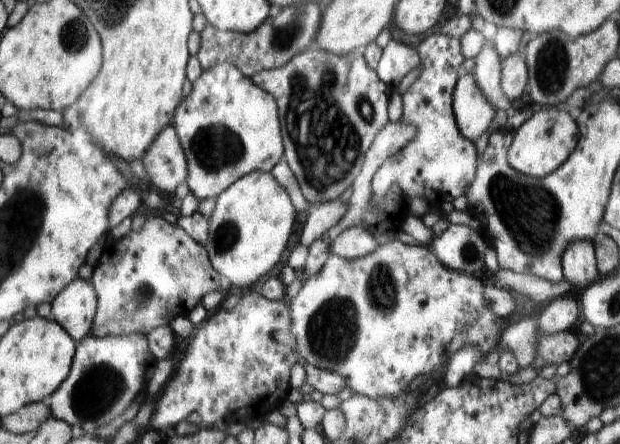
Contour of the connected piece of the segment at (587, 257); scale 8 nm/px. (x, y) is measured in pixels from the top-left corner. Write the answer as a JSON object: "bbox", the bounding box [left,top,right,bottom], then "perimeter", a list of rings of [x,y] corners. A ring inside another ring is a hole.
{"bbox":[563,241,603,288],"perimeter":[[[576,241],[563,255],[563,271],[567,283],[573,287],[588,288],[603,275],[596,261],[596,248],[590,241]]]}

